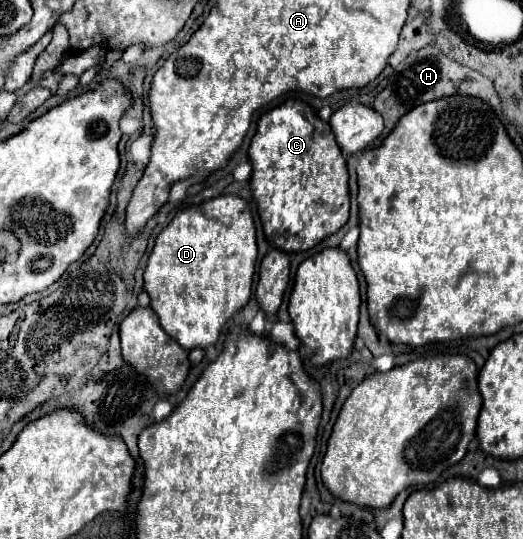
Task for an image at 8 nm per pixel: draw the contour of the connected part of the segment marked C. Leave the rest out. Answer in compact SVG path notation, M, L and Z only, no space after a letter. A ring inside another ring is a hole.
M289 99L289 101L285 101L283 105L275 107L271 113L265 113L265 115L259 119L259 123L257 123L257 133L253 135L253 141L251 141L251 147L249 147L249 161L251 161L251 167L253 167L253 171L251 171L251 193L253 193L253 199L255 199L255 203L257 203L257 213L259 213L261 223L263 223L265 237L267 237L277 249L281 249L281 251L285 251L285 253L307 251L307 249L315 247L317 243L321 243L325 237L337 233L337 231L347 223L347 219L349 219L349 187L347 187L349 175L347 175L345 157L343 157L343 153L339 151L339 145L337 145L337 141L335 141L335 135L333 135L329 123L321 121L321 119L317 117L317 113L315 113L309 105L305 105L303 101L293 101L293 99Z

